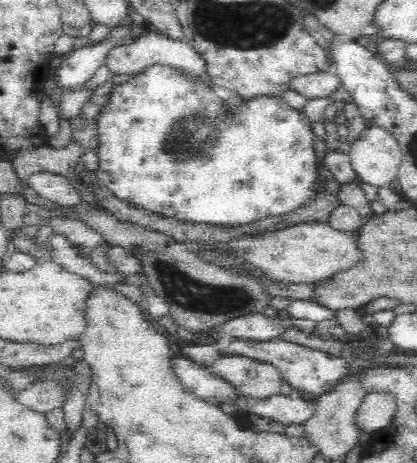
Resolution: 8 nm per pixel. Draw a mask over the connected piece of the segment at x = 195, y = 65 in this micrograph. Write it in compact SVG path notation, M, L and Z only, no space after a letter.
M149 26L131 45L118 45L107 51L105 64L111 73L116 75L126 73L139 73L152 65L168 65L172 69L178 69L186 76L202 75L206 72L206 59L204 56L190 45L190 42L172 39L160 30Z

